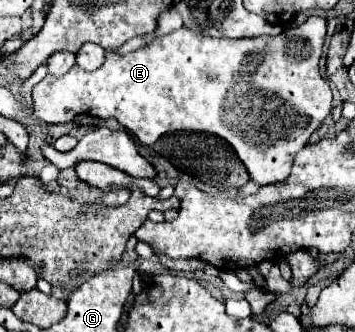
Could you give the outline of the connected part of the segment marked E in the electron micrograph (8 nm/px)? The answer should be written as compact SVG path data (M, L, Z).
M308 17L308 21L304 21L296 29L288 29L288 31L276 35L276 37L264 35L264 37L256 37L256 39L214 39L214 37L208 37L204 33L194 33L186 27L180 27L178 31L174 31L166 37L158 37L150 45L136 49L136 51L132 51L124 57L116 55L116 51L106 51L106 55L108 55L106 63L96 71L84 71L78 65L74 65L64 77L56 79L56 77L46 75L32 89L32 93L34 93L34 117L38 121L44 121L44 123L66 123L66 121L72 121L74 115L92 115L92 117L98 117L98 119L114 117L122 127L132 131L142 145L152 145L152 143L158 141L158 137L162 137L164 133L172 133L172 131L206 131L206 133L212 133L212 135L226 139L234 147L240 161L246 165L252 181L256 181L258 185L280 183L280 181L290 177L292 161L294 161L296 153L308 143L308 137L322 125L326 115L332 111L332 91L318 71L324 37L326 37L326 19L324 17Z

